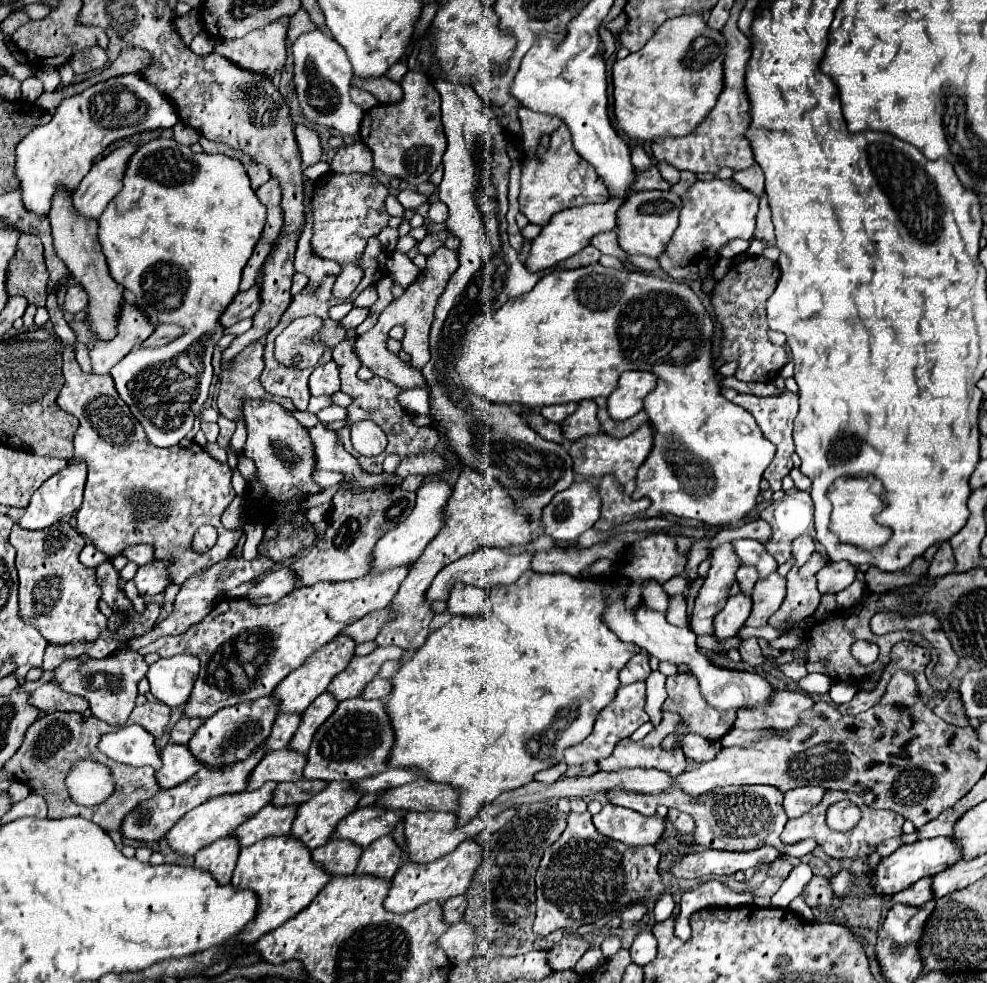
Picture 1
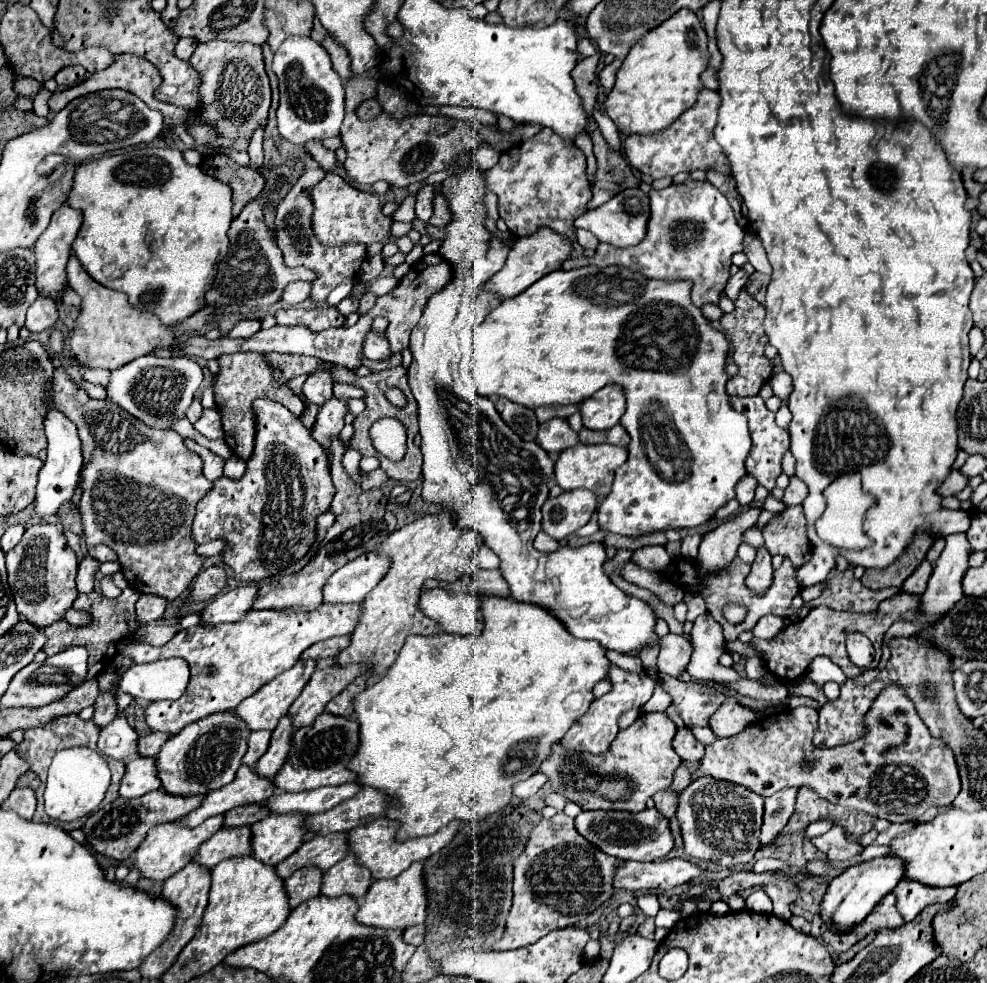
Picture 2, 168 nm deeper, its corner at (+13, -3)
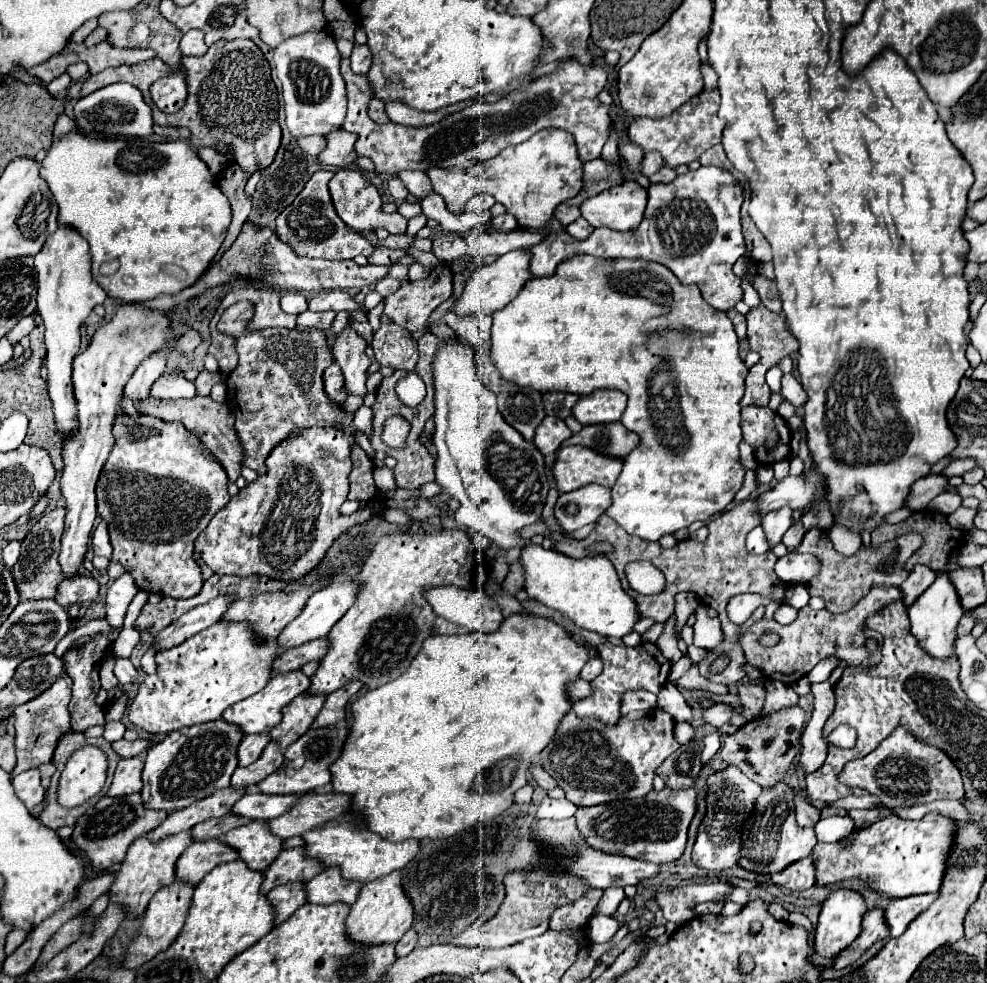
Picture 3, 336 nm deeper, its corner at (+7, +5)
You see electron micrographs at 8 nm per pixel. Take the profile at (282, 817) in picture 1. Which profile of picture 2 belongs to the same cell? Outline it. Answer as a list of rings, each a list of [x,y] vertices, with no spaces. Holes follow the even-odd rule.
[[[250,826],[248,828],[220,828],[212,838],[208,838],[196,856],[196,864],[202,864],[206,870],[212,870],[216,864],[228,858],[246,856],[250,852]]]

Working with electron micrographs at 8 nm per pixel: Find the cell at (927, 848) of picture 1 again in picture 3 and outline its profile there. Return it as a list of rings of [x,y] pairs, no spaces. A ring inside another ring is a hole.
[[[838,888],[832,890],[832,894],[824,900],[822,904],[822,912],[820,912],[820,920],[816,926],[816,938],[814,938],[814,962],[820,966],[832,966],[834,956],[846,948],[860,932],[860,924],[862,918],[866,916],[866,902],[864,896],[856,890],[848,890],[848,888]]]

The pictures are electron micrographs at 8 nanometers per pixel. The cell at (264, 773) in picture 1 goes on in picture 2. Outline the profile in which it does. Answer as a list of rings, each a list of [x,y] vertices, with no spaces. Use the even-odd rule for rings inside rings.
[[[244,766],[236,772],[236,780],[228,784],[228,788],[220,788],[220,792],[210,792],[202,804],[182,818],[182,824],[188,828],[200,826],[206,818],[224,814],[236,806],[244,804],[260,804],[266,796],[274,794],[274,784],[268,778],[258,778],[252,768]]]

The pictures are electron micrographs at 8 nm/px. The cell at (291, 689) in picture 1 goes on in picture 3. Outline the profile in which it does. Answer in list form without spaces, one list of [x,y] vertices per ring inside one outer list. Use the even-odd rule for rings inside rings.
[[[298,668],[294,672],[284,672],[284,674],[274,674],[270,678],[270,682],[256,694],[252,694],[250,698],[244,698],[236,704],[232,704],[230,708],[224,710],[224,720],[226,722],[234,722],[242,728],[244,734],[268,734],[274,726],[280,724],[282,720],[282,708],[294,700],[298,694],[302,694],[306,688],[310,686],[310,678]]]

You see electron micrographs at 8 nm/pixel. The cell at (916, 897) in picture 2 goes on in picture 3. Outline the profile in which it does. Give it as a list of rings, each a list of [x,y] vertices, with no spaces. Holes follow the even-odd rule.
[[[922,894],[922,896],[906,896],[898,900],[890,900],[888,910],[886,910],[886,922],[890,926],[890,936],[896,938],[900,936],[906,926],[920,914],[924,912],[934,900],[938,898],[936,894]]]

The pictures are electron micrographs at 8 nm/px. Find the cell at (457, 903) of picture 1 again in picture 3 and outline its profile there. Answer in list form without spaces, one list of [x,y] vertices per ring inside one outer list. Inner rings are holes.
[[[410,928],[410,930],[398,940],[398,944],[396,944],[396,952],[398,952],[398,956],[402,958],[402,956],[410,954],[410,952],[416,948],[416,942],[418,942],[418,934],[414,932],[414,928]]]

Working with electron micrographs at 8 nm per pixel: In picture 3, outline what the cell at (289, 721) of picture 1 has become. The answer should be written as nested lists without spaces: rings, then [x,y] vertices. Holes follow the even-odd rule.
[[[268,734],[262,736],[244,736],[238,748],[238,764],[240,766],[248,766],[252,764],[256,758],[260,758],[262,750],[266,748],[266,744],[270,742]]]

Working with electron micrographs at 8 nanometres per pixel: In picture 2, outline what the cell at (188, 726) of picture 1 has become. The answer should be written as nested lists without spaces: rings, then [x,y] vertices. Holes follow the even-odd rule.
[[[152,732],[152,734],[148,734],[148,736],[138,738],[138,754],[140,754],[140,756],[154,758],[154,756],[160,752],[162,744],[164,744],[168,738],[170,738],[170,736],[168,736],[168,734],[162,734],[162,732]]]

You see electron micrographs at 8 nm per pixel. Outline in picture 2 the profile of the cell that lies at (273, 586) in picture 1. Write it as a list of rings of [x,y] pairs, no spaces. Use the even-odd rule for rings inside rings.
[[[240,586],[226,594],[218,594],[200,612],[200,626],[212,626],[222,622],[236,622],[248,614],[252,600],[256,598],[256,586]]]

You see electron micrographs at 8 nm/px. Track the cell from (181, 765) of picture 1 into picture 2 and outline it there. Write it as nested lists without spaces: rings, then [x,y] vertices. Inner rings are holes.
[[[136,758],[126,764],[118,792],[122,798],[140,798],[158,788],[160,780],[156,780],[154,758]]]

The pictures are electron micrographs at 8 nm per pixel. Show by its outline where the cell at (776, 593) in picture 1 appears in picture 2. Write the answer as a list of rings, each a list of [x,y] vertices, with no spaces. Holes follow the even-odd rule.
[[[766,546],[758,548],[756,560],[752,562],[752,572],[748,574],[746,584],[756,594],[766,592],[768,584],[772,584],[772,558],[770,558],[770,552],[766,550]]]

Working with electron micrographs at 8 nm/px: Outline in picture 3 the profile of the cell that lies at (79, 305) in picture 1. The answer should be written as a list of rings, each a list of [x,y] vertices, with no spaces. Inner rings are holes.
[[[30,314],[30,316],[24,316],[8,334],[6,334],[6,338],[10,340],[10,344],[16,344],[16,342],[20,342],[24,336],[28,336],[32,330],[34,330],[34,326],[36,326],[36,320],[34,320],[34,314]]]

